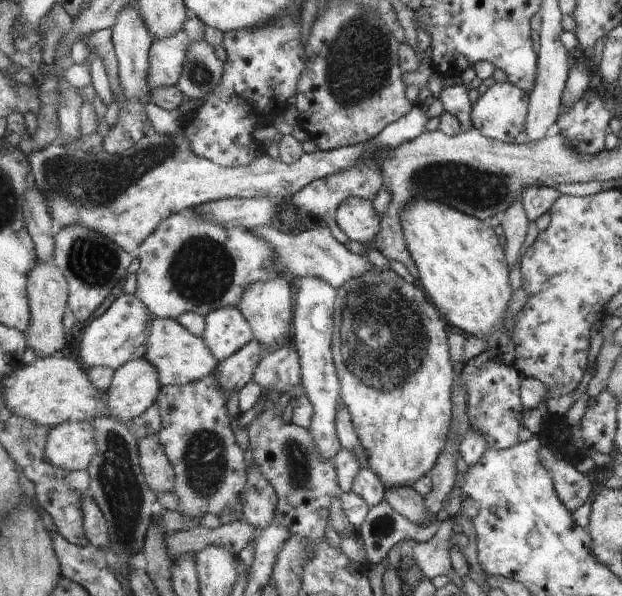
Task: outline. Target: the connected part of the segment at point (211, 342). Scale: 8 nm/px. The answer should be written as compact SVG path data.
M228 307L211 312L207 317L203 341L219 364L236 355L252 342L252 326L239 309Z

